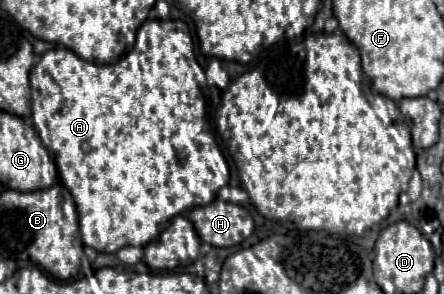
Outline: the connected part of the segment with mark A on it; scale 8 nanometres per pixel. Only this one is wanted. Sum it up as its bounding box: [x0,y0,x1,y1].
[30,20,235,253]

